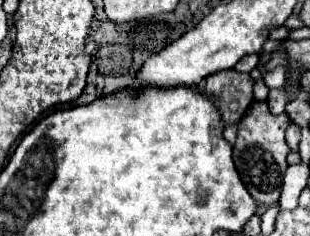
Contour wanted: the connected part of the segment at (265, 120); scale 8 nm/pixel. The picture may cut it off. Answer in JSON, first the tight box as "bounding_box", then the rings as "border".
{"bounding_box":[233,101,291,205],"border":[[[253,101],[237,125],[237,143],[233,149],[233,161],[245,187],[259,203],[277,205],[279,201],[281,185],[287,169],[289,147],[285,143],[285,129],[289,127],[289,123],[291,119],[287,113],[273,115],[265,101]]]}

